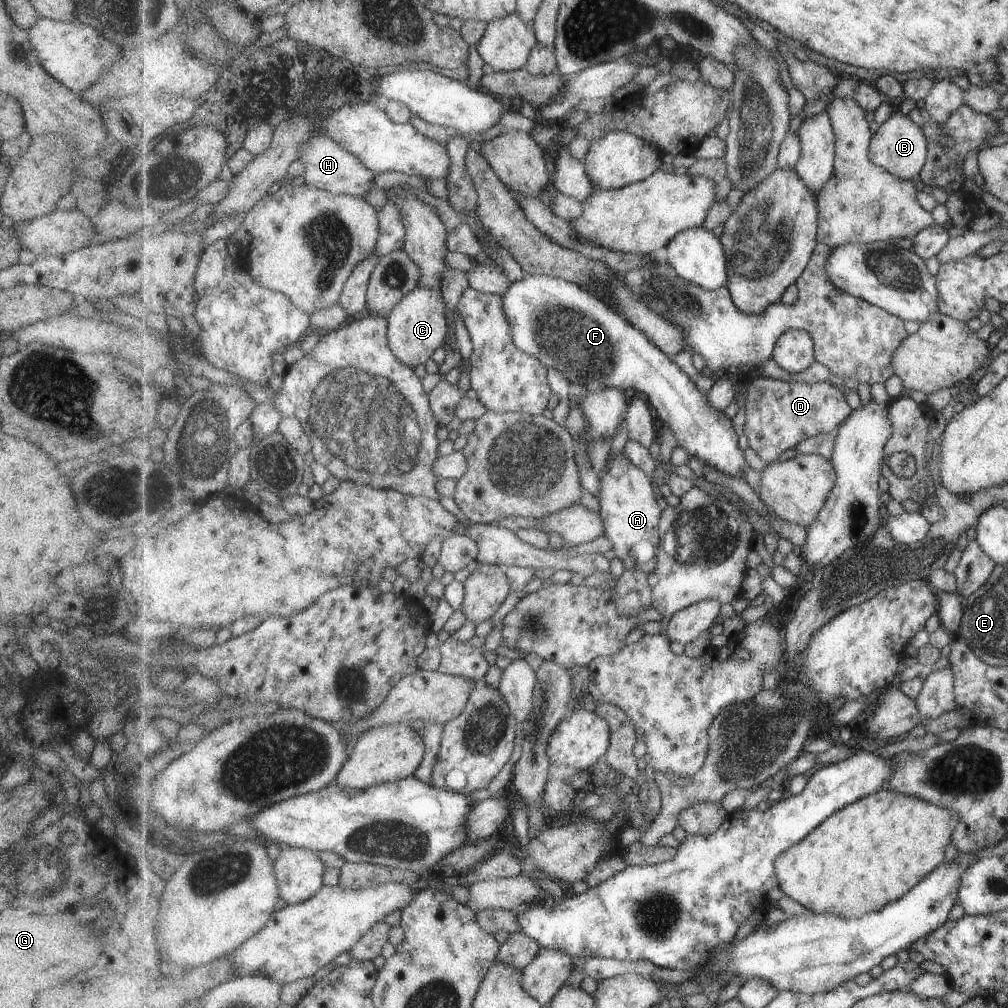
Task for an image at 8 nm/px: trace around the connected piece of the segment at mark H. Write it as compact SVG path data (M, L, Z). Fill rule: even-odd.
M324 134L311 137L304 145L300 158L306 166L305 184L335 194L365 196L375 185L375 171L368 169L363 161L351 151L345 150L333 138Z

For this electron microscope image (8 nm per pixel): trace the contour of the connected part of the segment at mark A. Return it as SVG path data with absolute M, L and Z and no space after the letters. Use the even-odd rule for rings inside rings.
M622 450L614 457L609 453L606 467L598 475L599 511L606 525L606 536L611 540L617 558L627 569L637 569L647 574L653 572L658 566L659 558L663 557L660 533L662 510L657 502L657 488L651 482L650 474L637 468Z

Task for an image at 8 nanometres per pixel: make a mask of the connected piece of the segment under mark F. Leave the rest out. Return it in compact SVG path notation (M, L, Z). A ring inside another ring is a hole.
M525 274L523 279L513 282L502 297L515 344L521 350L536 356L545 366L561 371L570 384L587 387L589 392L607 387L644 392L657 410L659 418L674 431L679 446L683 447L687 454L695 456L701 463L706 463L719 472L743 477L749 462L745 458L745 452L739 448L740 434L733 428L731 419L710 404L708 395L667 353L605 301L579 286L579 283L564 278L531 274Z

